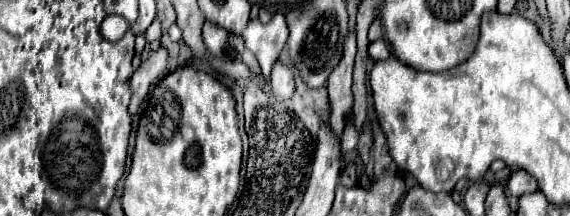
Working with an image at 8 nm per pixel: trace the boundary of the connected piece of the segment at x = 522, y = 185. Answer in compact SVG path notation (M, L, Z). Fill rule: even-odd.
M516 168L516 170L512 172L510 180L508 180L508 190L510 190L510 194L512 194L514 198L520 198L520 196L524 196L524 194L536 192L536 190L538 190L538 184L536 184L536 180L534 180L528 172L522 172L522 170Z

